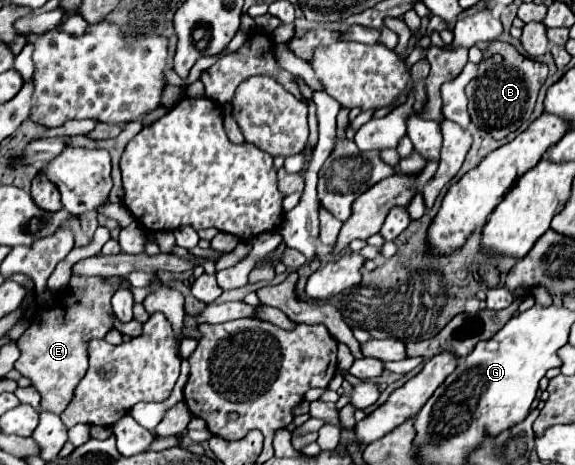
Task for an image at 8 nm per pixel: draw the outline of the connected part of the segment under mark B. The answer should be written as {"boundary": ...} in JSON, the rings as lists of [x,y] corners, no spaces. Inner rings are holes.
{"boundary":[[[493,40],[493,42],[491,42],[491,44],[489,44],[489,46],[487,46],[487,48],[485,48],[485,52],[483,52],[483,58],[485,58],[485,60],[481,60],[481,62],[479,62],[479,70],[477,70],[477,76],[475,76],[475,78],[473,78],[473,80],[471,80],[471,82],[469,82],[469,84],[467,84],[467,88],[465,88],[465,94],[467,94],[467,98],[469,98],[469,116],[471,116],[471,122],[473,122],[473,124],[475,124],[475,126],[477,126],[477,128],[479,128],[479,130],[485,130],[485,132],[489,132],[489,134],[491,134],[491,136],[493,136],[493,138],[495,138],[495,140],[503,140],[503,138],[507,138],[507,136],[509,136],[509,134],[519,134],[519,132],[523,132],[523,130],[525,130],[525,128],[527,128],[527,126],[529,126],[529,118],[531,118],[531,114],[533,114],[533,108],[535,108],[535,102],[537,102],[537,94],[539,94],[539,88],[541,88],[541,86],[543,86],[543,82],[545,82],[545,80],[547,80],[547,66],[545,66],[545,64],[539,64],[539,62],[535,62],[535,60],[529,60],[529,58],[525,58],[525,56],[523,56],[523,54],[519,54],[519,52],[517,52],[517,50],[515,50],[515,48],[513,48],[513,46],[511,46],[511,44],[507,44],[507,42],[499,42],[499,40]],[[495,54],[499,54],[499,56],[503,56],[503,68],[501,68],[501,64],[487,64],[487,62],[485,62],[485,60],[487,60],[487,58],[491,58],[491,56],[495,56]]]}

